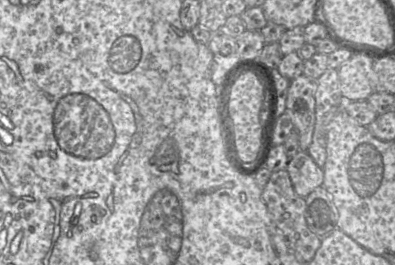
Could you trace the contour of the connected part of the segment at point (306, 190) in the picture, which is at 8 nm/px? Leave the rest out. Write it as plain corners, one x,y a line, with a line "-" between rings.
299,151
288,161
286,171
294,191
300,197
307,197
317,187
323,185
324,174
307,151

